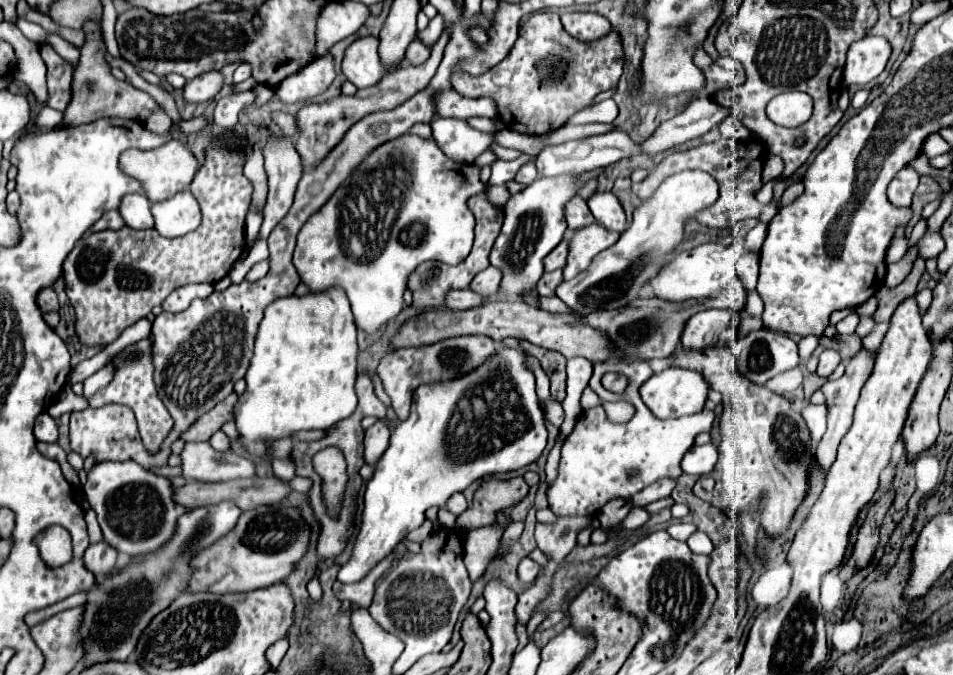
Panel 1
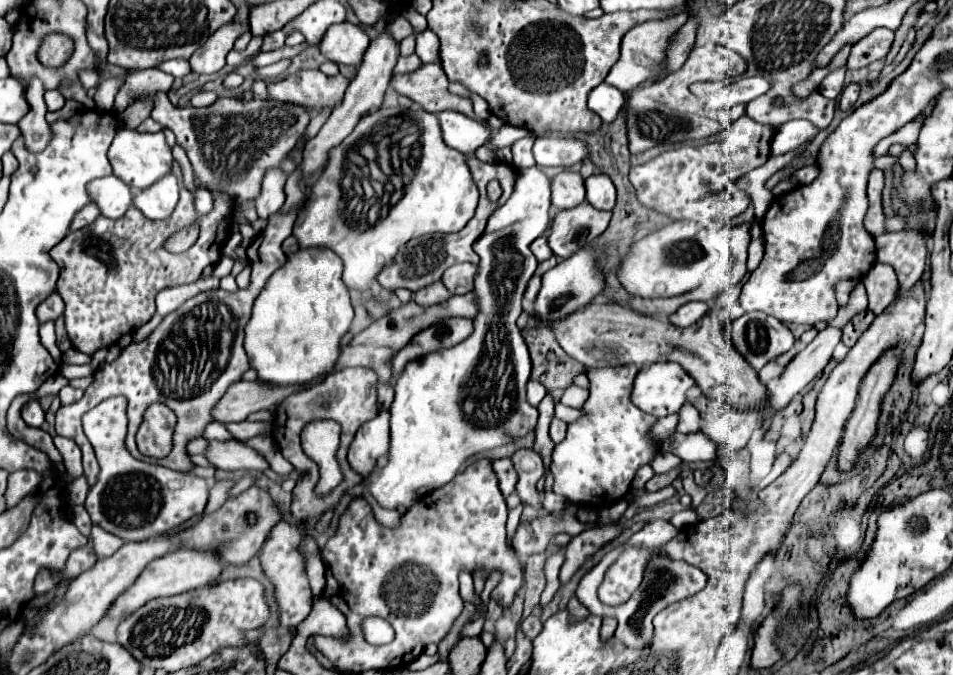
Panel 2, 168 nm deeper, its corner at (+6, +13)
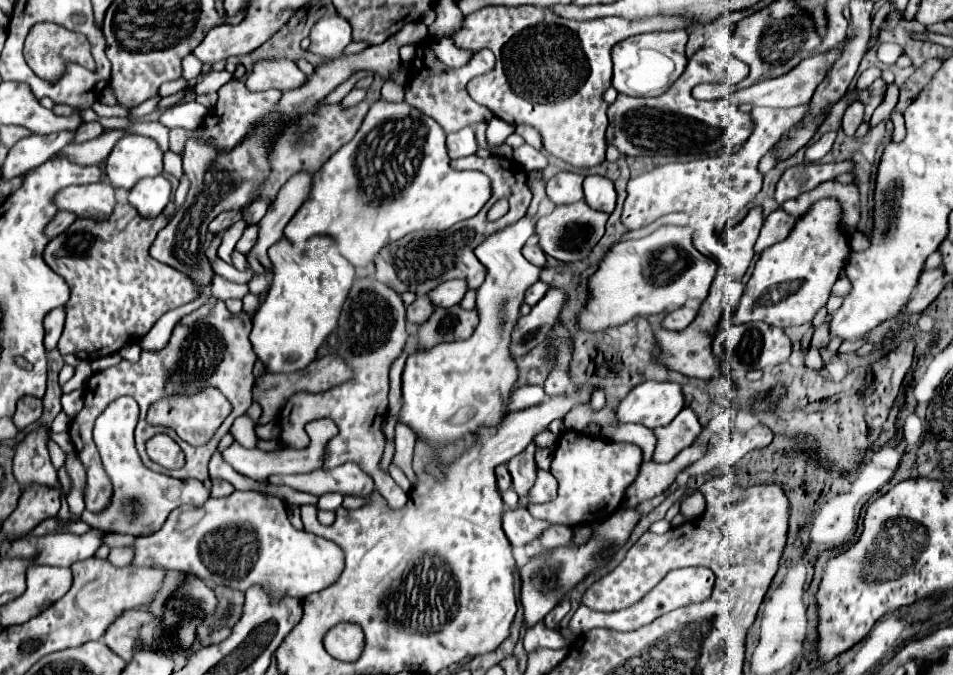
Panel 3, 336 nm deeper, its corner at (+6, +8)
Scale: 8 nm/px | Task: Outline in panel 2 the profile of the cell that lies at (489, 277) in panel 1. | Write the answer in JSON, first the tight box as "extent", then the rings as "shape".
{"extent":[442,263,476,295],"shape":[[[458,263],[444,271],[442,283],[452,295],[464,295],[474,289],[474,275],[476,275],[476,265]]]}

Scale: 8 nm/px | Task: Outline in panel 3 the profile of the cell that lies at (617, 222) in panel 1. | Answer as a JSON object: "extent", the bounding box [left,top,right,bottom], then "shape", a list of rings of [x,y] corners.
{"extent":[584,176,616,212],"shape":[[[586,176],[584,178],[584,196],[590,208],[600,212],[612,212],[616,206],[614,184],[604,176]]]}

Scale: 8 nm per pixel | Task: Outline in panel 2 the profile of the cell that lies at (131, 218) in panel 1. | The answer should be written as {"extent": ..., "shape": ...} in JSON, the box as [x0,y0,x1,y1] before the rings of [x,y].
{"extent":[86,175,132,219],"shape":[[[114,175],[90,181],[86,185],[86,191],[88,191],[90,201],[96,203],[100,213],[108,219],[122,217],[126,213],[126,209],[132,205],[130,187]]]}

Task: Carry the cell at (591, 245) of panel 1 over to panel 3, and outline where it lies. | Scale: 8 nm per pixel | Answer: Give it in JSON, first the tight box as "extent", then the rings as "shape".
{"extent":[536,200,608,262],"shape":[[[582,200],[582,202],[574,202],[570,206],[556,206],[552,214],[538,218],[536,234],[540,238],[540,248],[548,256],[562,260],[562,262],[578,262],[578,260],[584,260],[592,252],[592,248],[600,242],[600,238],[604,236],[606,222],[608,222],[606,212],[592,210]]]}

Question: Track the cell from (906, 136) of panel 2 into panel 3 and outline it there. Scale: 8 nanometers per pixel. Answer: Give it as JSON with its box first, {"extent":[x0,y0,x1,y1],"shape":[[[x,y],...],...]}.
{"extent":[776,160,854,206],"shape":[[[842,160],[834,164],[798,164],[788,168],[782,178],[776,184],[776,202],[782,206],[786,200],[800,196],[802,192],[808,192],[816,188],[820,182],[832,180],[842,172],[852,172],[854,160]]]}

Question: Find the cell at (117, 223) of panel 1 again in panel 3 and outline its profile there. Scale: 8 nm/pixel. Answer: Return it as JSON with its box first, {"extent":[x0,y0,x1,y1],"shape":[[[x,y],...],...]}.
{"extent":[46,210,78,238],"shape":[[[62,210],[62,212],[54,218],[54,222],[50,222],[50,226],[46,228],[46,234],[48,234],[50,238],[56,238],[56,236],[62,234],[64,230],[68,230],[76,220],[78,220],[76,214],[72,214],[72,212],[68,212],[68,210]]]}

